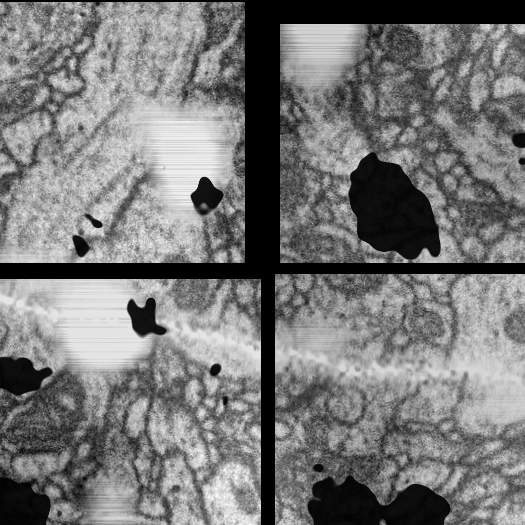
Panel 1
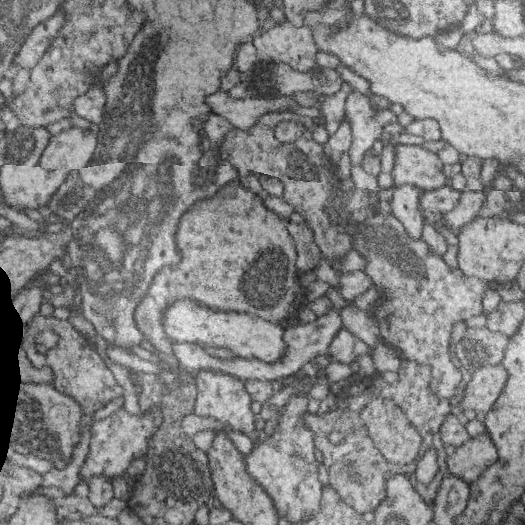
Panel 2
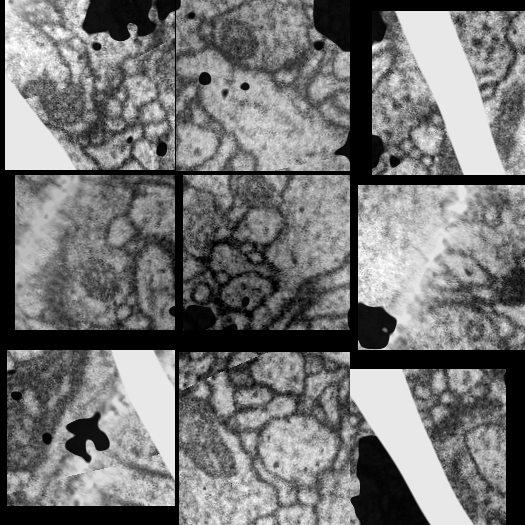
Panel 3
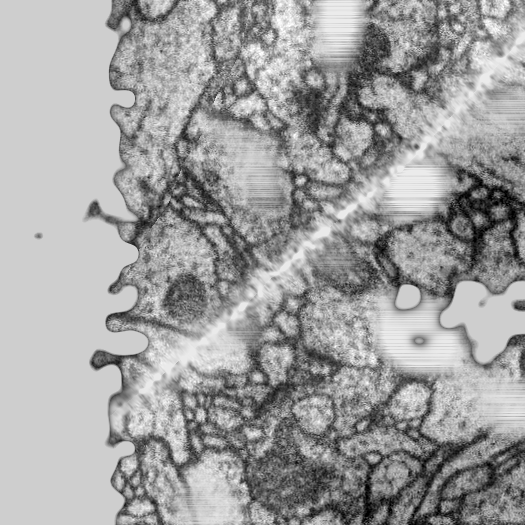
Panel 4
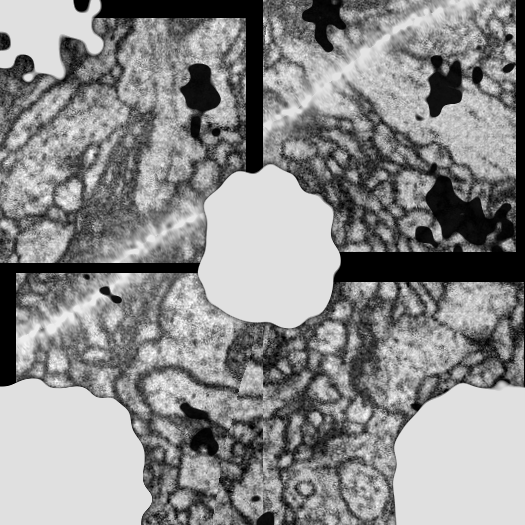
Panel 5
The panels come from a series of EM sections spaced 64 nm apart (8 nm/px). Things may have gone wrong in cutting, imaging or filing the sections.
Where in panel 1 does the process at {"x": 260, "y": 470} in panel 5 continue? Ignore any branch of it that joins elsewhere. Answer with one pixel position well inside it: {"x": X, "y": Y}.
{"x": 236, "y": 514}

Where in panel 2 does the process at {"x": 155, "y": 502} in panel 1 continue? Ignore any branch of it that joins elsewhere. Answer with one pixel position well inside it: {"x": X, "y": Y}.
{"x": 219, "y": 516}

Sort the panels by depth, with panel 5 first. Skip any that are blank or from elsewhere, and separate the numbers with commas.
5, 2, 3, 4, 1

